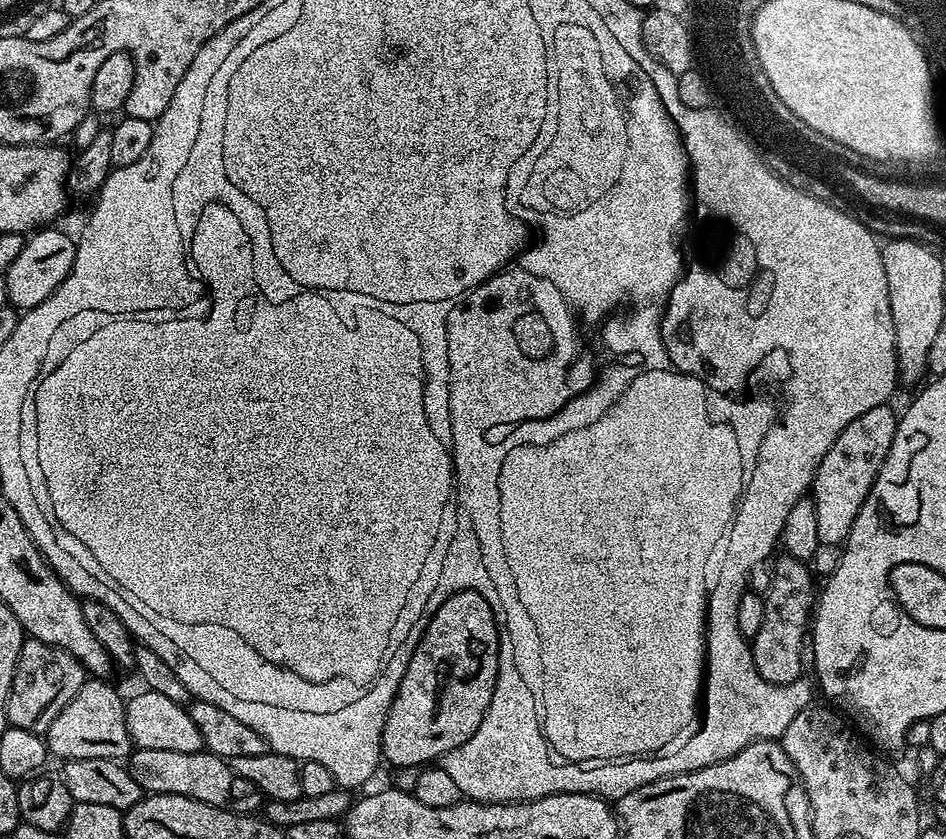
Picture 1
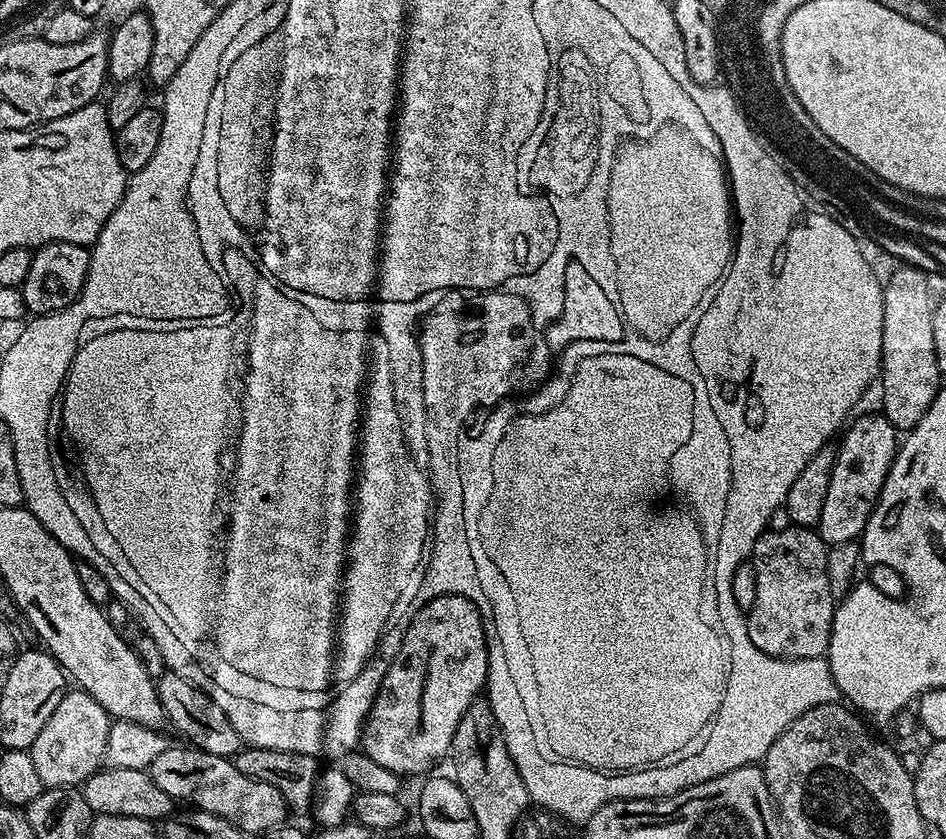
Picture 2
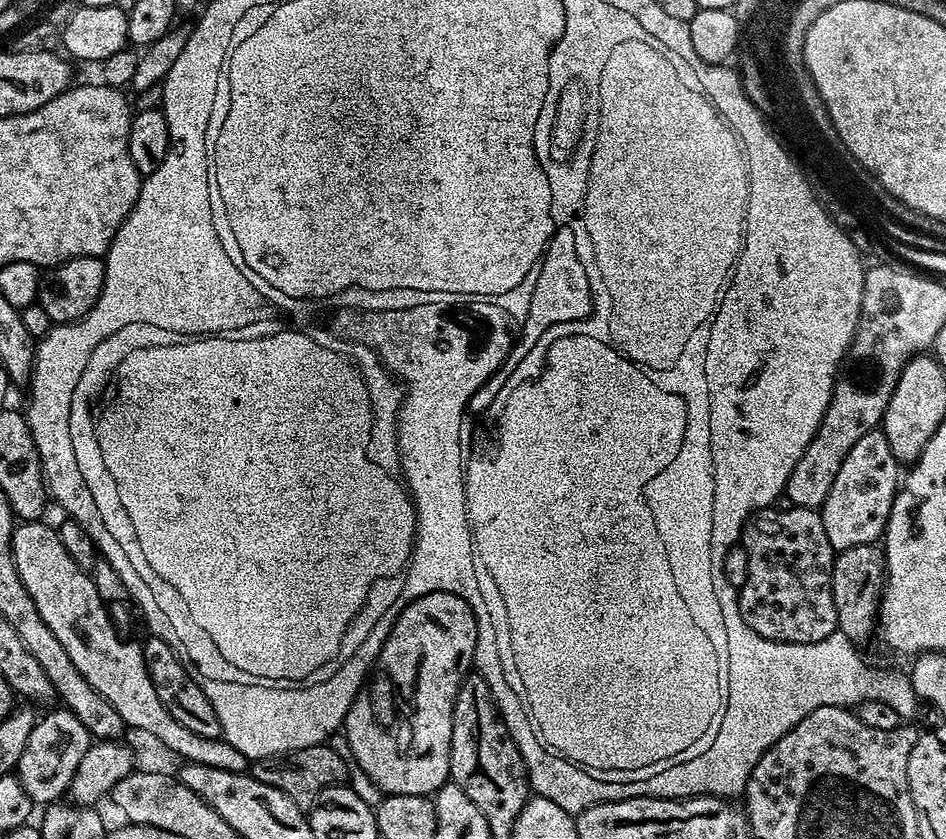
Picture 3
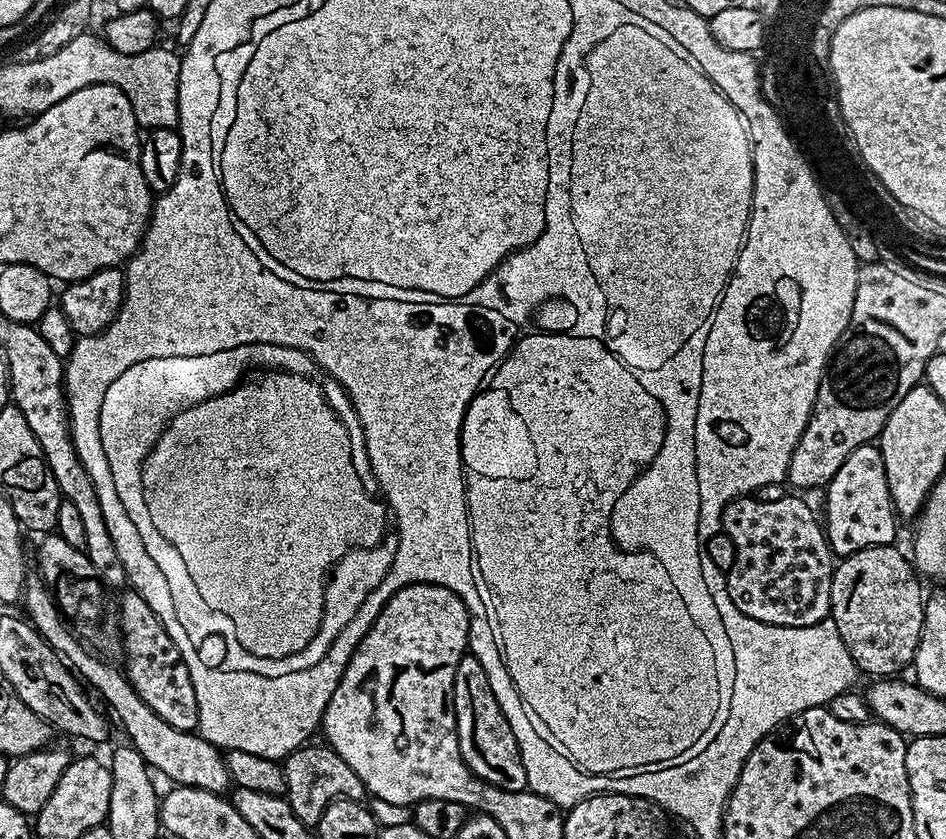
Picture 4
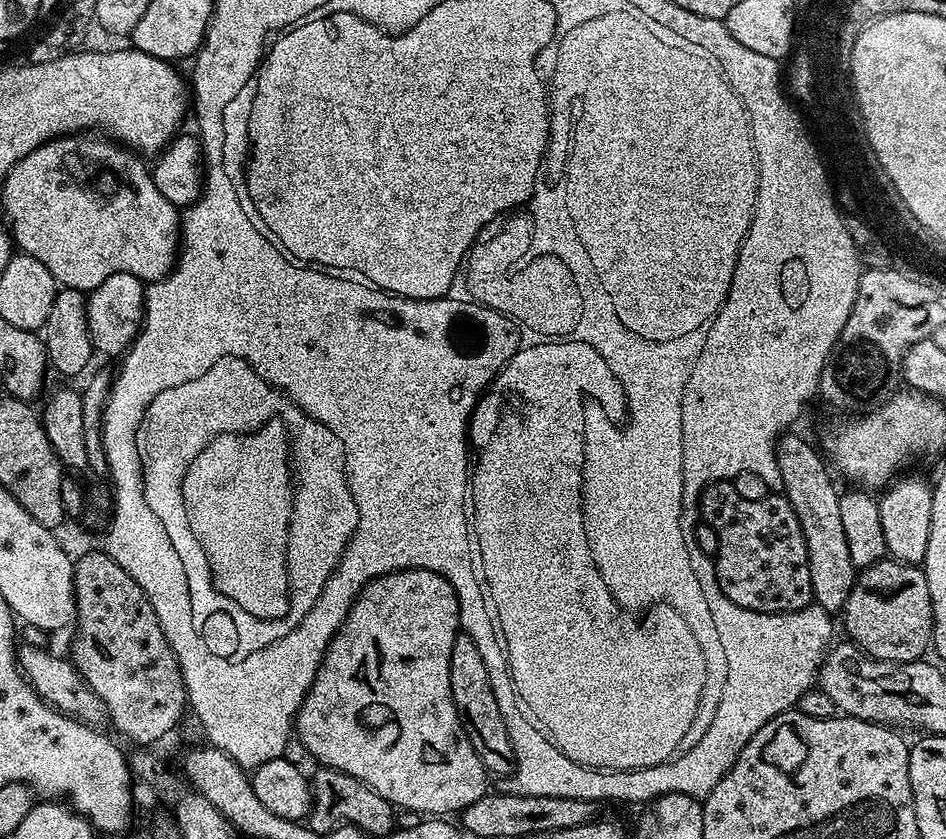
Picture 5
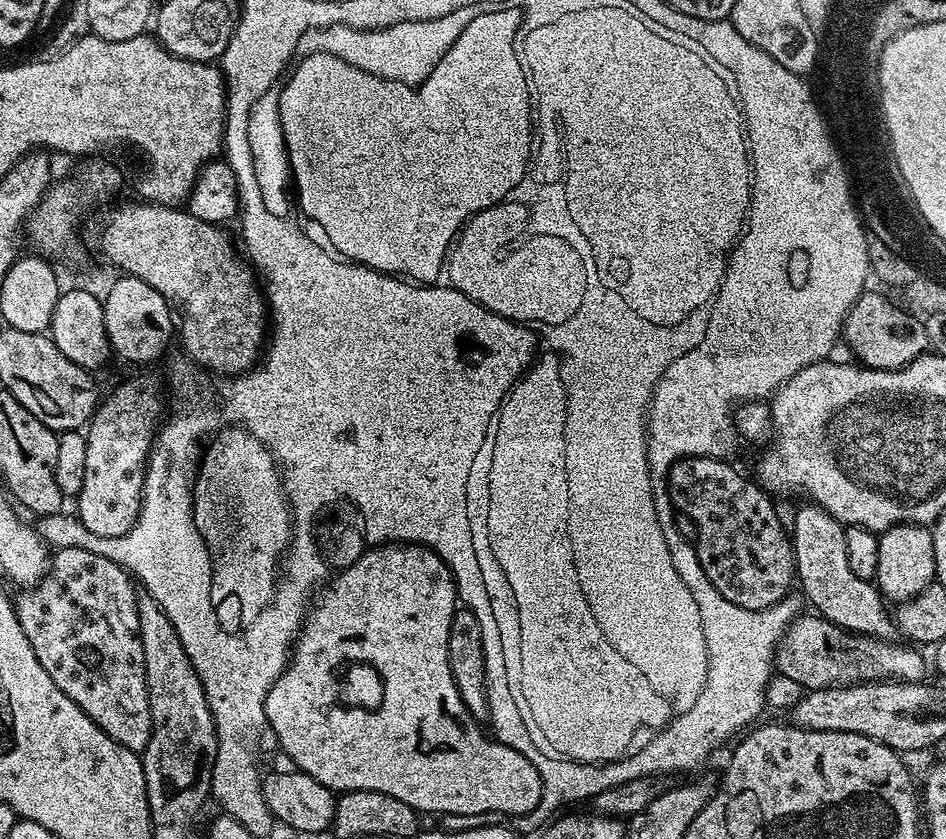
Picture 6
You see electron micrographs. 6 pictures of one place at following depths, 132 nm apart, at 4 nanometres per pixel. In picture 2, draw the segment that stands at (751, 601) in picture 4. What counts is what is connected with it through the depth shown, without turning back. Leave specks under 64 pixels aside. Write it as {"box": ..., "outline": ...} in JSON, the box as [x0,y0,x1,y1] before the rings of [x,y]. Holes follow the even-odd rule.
{"box":[746,527,838,660],"outline":[[[787,527],[765,530],[750,557],[757,575],[754,606],[746,614],[750,642],[762,654],[783,660],[824,656],[838,603],[826,574],[829,545],[816,528]]]}

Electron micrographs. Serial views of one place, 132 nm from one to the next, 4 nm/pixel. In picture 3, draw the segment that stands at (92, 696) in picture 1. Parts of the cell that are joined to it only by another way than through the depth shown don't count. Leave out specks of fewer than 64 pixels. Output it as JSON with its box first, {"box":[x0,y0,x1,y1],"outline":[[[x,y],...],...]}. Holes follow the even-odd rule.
{"box":[14,706,94,806],"outline":[[[63,706],[57,709],[57,712],[48,712],[45,716],[43,713],[37,719],[14,773],[36,806],[55,804],[63,797],[60,796],[63,792],[65,795],[71,789],[78,762],[82,762],[82,754],[86,754],[86,750],[94,743],[86,726],[82,726],[82,722],[78,722],[72,712]]]}

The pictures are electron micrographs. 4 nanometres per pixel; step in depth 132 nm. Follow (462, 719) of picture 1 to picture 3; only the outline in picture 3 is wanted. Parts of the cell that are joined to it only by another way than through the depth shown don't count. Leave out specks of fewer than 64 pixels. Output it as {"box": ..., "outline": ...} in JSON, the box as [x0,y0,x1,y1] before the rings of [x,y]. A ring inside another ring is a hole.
{"box":[342,592,480,797],"outline":[[[431,592],[407,601],[398,619],[392,623],[390,634],[376,655],[376,663],[364,687],[354,698],[342,729],[357,766],[381,788],[381,793],[431,797],[449,783],[454,702],[466,670],[473,667],[479,639],[480,629],[467,599],[449,592]]]}

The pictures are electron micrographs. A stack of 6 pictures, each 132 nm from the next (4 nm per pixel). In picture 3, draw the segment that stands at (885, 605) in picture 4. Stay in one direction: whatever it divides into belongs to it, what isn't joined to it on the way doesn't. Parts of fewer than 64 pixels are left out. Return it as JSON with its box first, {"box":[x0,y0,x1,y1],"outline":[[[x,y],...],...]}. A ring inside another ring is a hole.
{"box":[832,544,886,642],"outline":[[[876,544],[850,546],[850,550],[835,553],[832,561],[832,593],[836,611],[836,627],[846,638],[861,642],[878,628],[880,594],[886,583],[884,553]]]}

